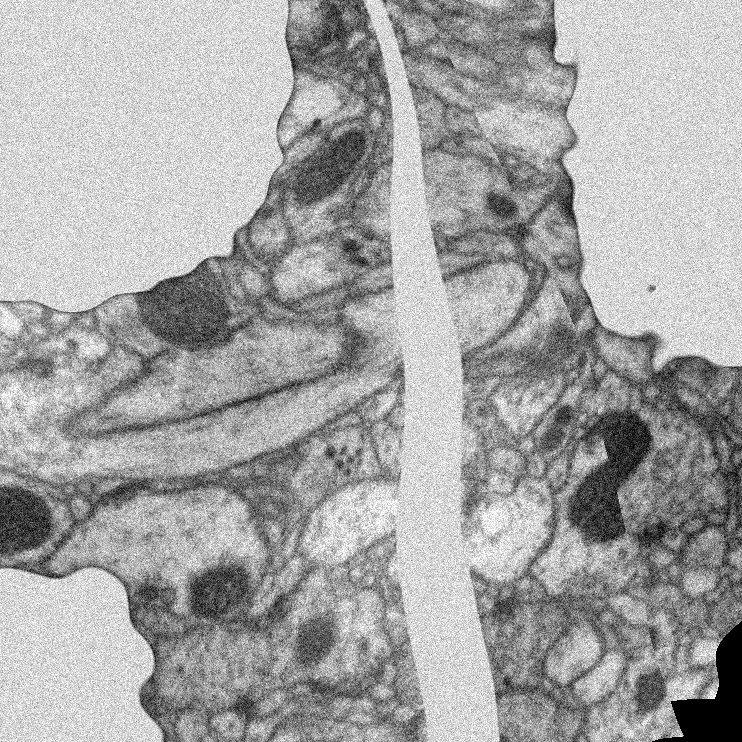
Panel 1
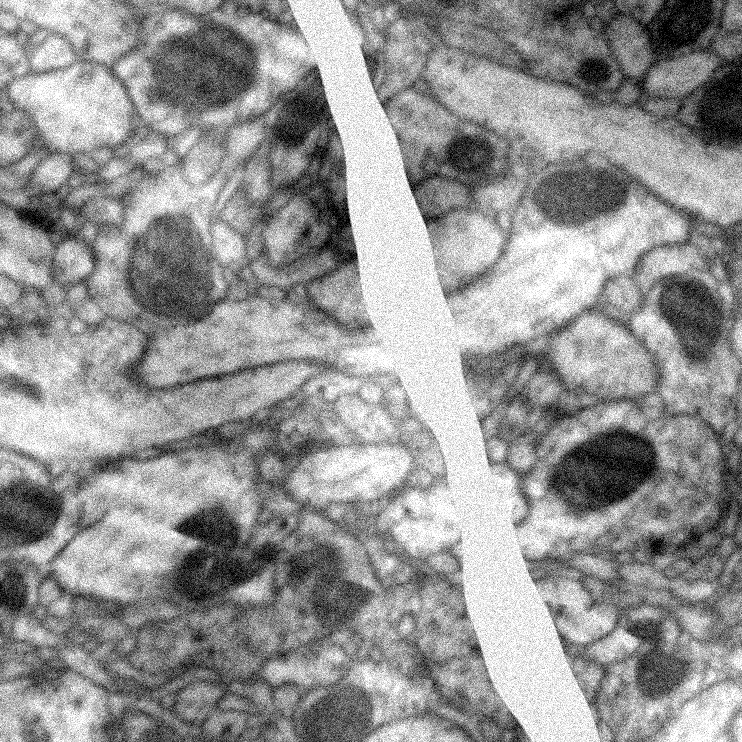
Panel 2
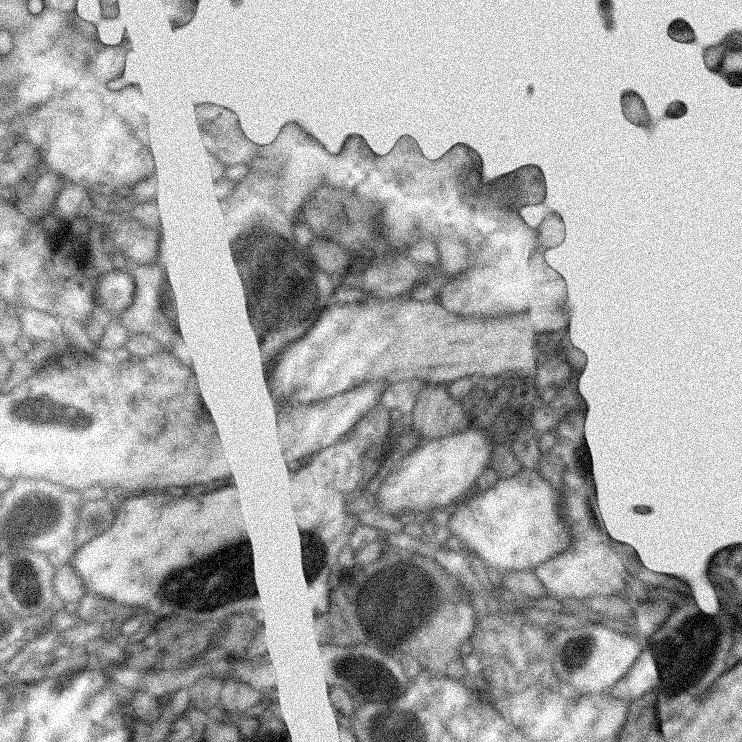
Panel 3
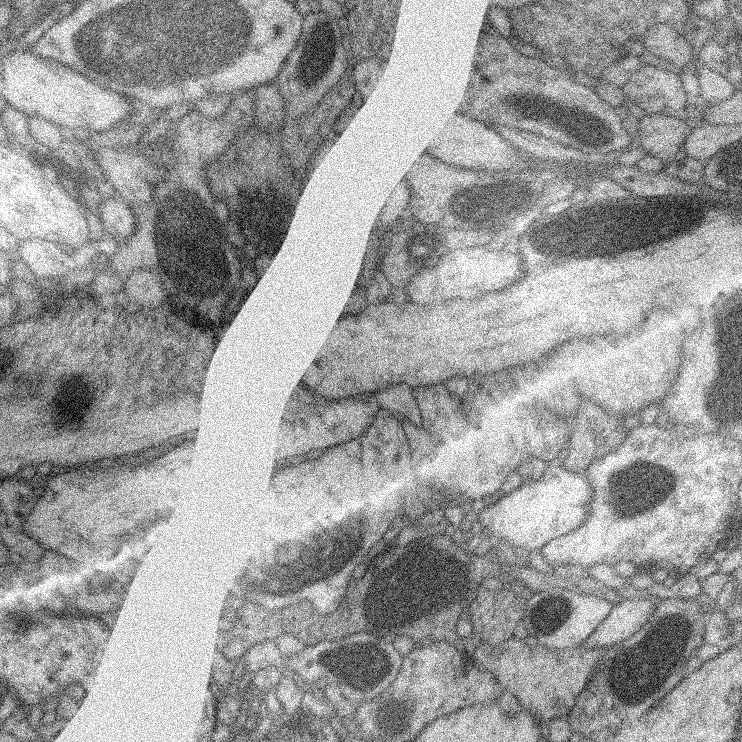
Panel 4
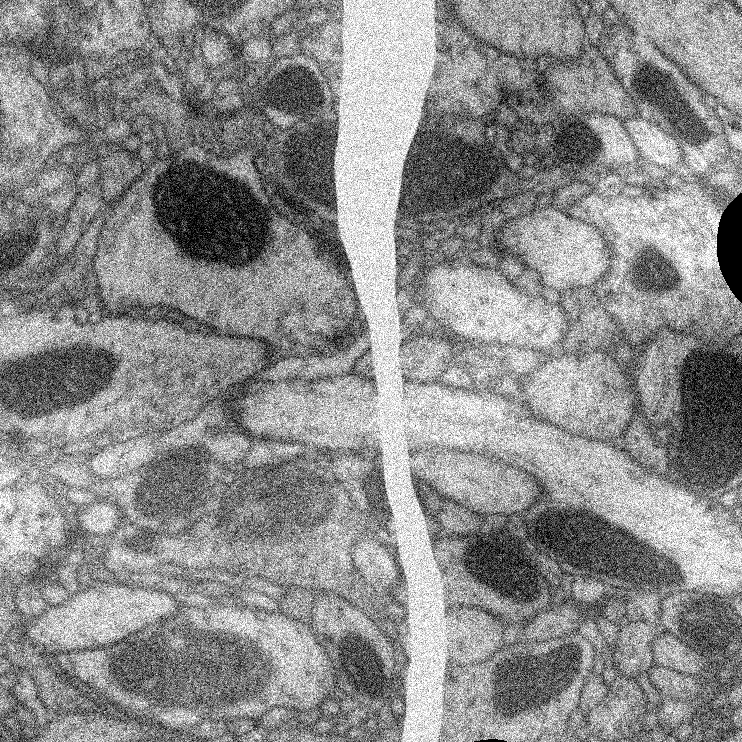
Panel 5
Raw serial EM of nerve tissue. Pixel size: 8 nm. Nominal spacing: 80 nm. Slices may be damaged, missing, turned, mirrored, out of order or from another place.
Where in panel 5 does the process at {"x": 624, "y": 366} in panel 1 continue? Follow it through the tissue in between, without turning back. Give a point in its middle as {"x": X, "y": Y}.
{"x": 594, "y": 396}

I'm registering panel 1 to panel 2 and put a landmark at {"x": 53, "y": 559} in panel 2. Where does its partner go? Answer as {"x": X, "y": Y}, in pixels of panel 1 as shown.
{"x": 57, "y": 557}

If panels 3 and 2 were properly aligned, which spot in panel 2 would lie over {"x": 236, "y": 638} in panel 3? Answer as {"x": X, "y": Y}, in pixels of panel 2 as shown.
{"x": 231, "y": 636}

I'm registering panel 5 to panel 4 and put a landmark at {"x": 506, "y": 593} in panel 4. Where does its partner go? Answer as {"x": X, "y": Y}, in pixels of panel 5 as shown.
{"x": 528, "y": 160}

